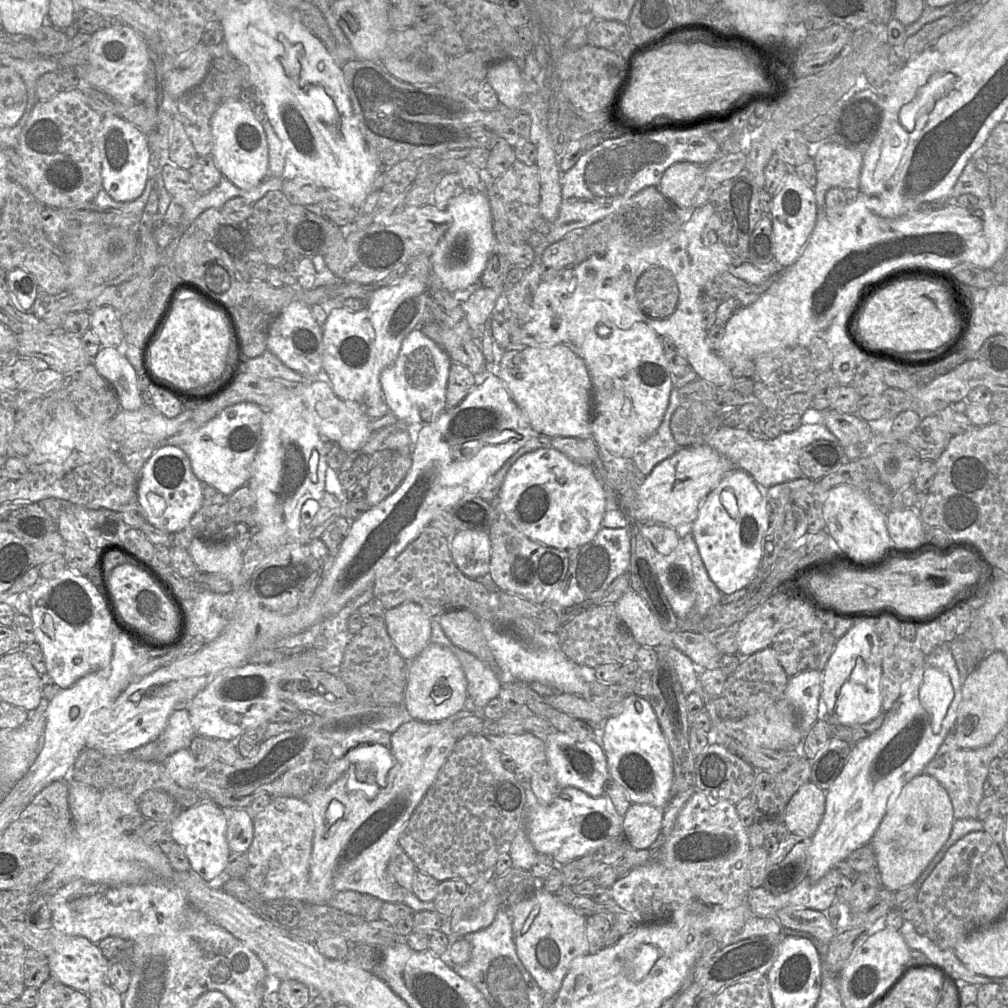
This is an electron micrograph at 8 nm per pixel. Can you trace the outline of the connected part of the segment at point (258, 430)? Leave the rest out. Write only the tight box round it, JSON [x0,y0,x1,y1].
[182,402,263,496]

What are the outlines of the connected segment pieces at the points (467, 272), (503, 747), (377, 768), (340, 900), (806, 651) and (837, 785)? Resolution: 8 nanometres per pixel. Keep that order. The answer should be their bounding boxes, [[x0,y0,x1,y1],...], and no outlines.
[[429,191,495,293],[486,733,547,781],[345,744,394,786],[328,890,383,920],[771,629,816,677],[808,644,962,882]]

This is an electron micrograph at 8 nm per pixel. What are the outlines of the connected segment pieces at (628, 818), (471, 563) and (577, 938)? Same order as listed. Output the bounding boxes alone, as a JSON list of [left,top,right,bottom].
[[623,804,664,849],[448,530,491,579],[504,887,589,994]]

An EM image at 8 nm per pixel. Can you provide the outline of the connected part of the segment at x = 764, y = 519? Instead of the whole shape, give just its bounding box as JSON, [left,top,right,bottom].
[691,468,769,596]

